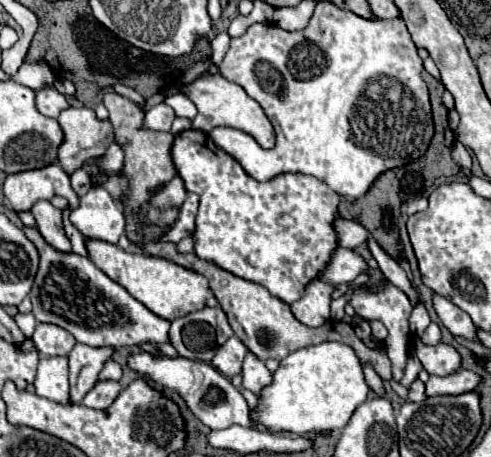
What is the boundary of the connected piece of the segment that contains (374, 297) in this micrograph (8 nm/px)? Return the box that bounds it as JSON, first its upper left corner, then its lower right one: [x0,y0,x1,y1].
[350,283,412,381]

